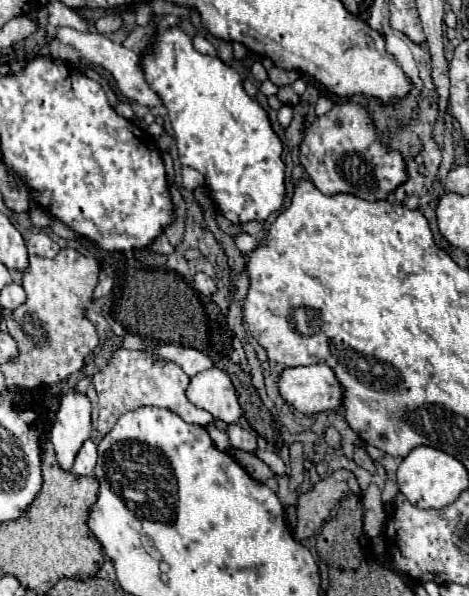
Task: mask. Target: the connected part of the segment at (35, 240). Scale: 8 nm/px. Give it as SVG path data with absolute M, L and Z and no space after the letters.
M37 232L29 238L27 242L27 250L29 254L37 254L37 256L45 256L45 258L55 258L59 252L59 244L53 242L47 234Z

